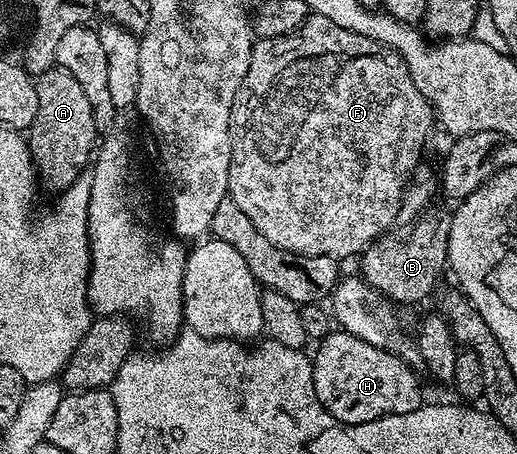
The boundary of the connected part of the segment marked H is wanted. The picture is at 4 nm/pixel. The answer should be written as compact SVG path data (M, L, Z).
M331 331L317 342L316 347L318 350L312 353L316 395L322 406L345 425L359 425L388 415L404 415L424 404L422 385L414 374L417 372L395 353L364 343L364 339L356 339L356 335L345 331Z

